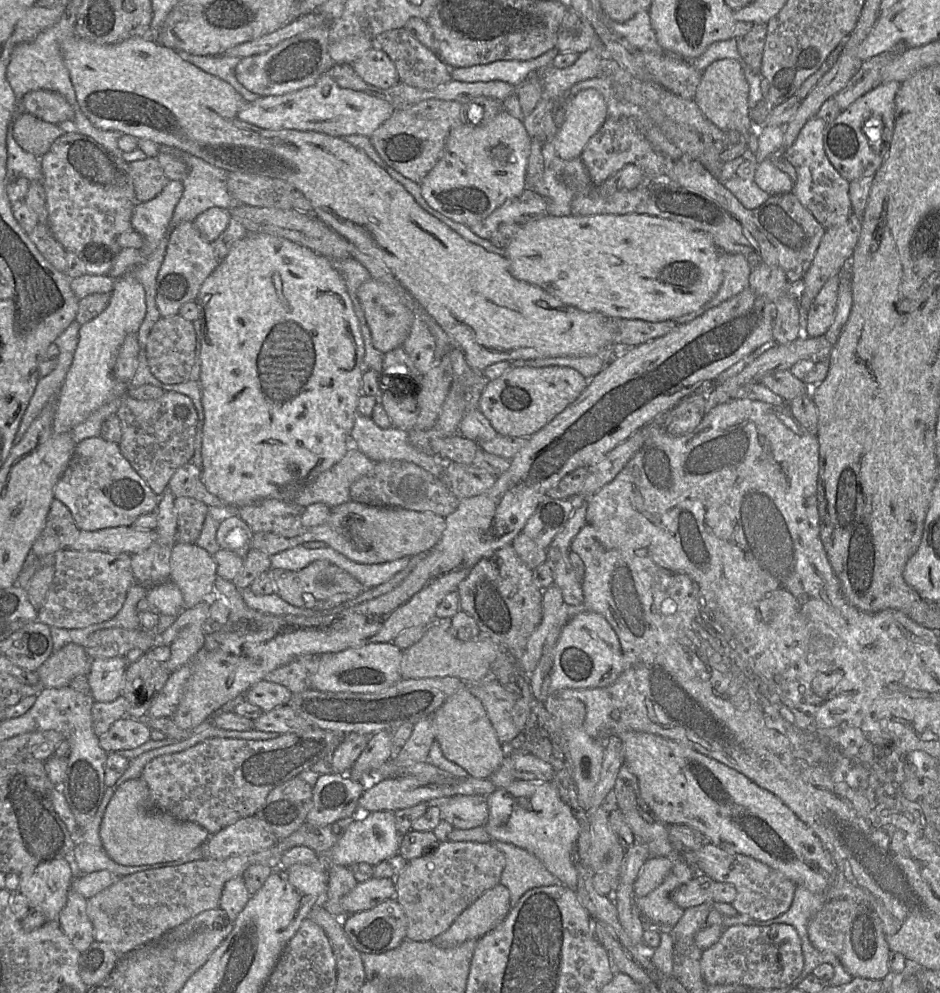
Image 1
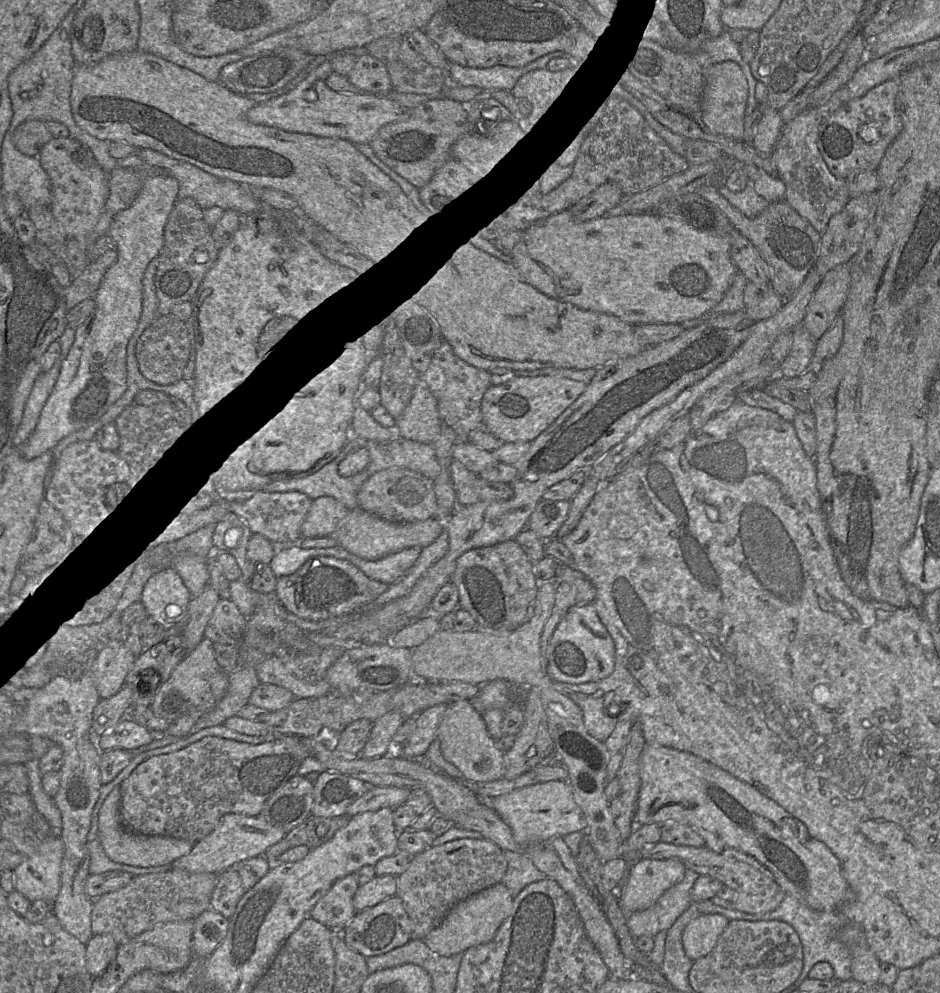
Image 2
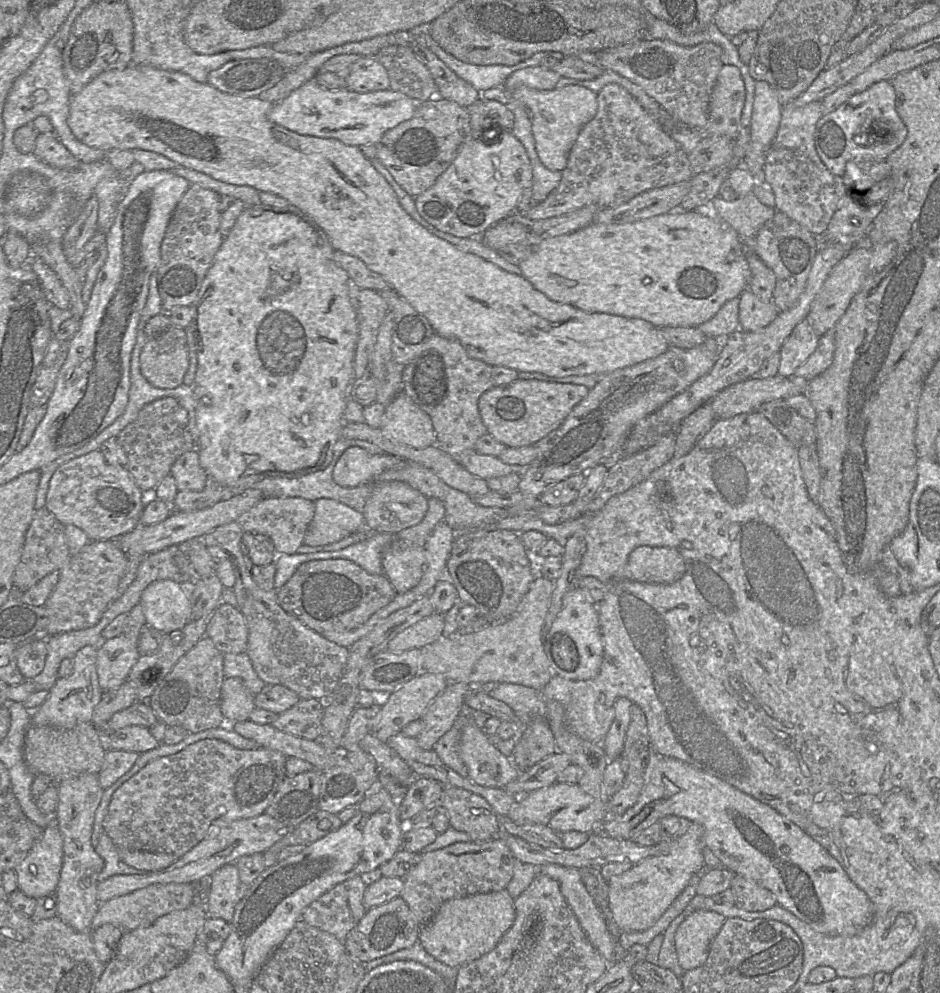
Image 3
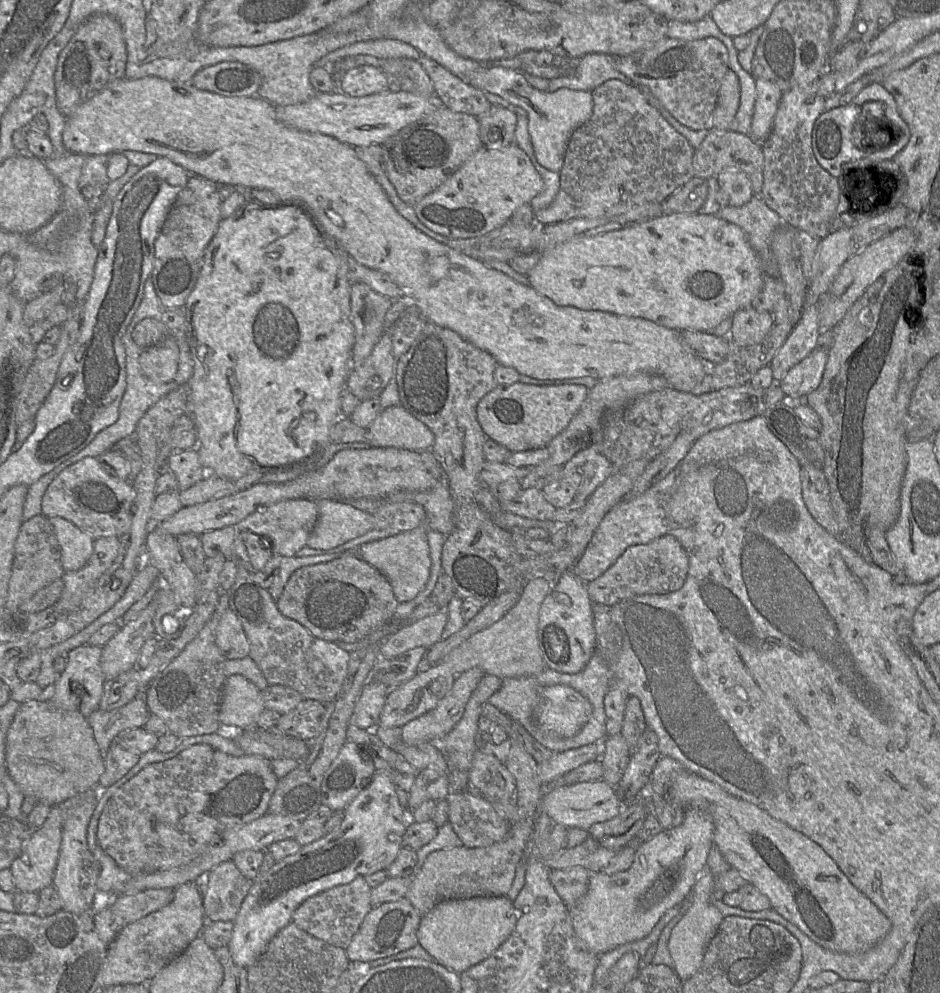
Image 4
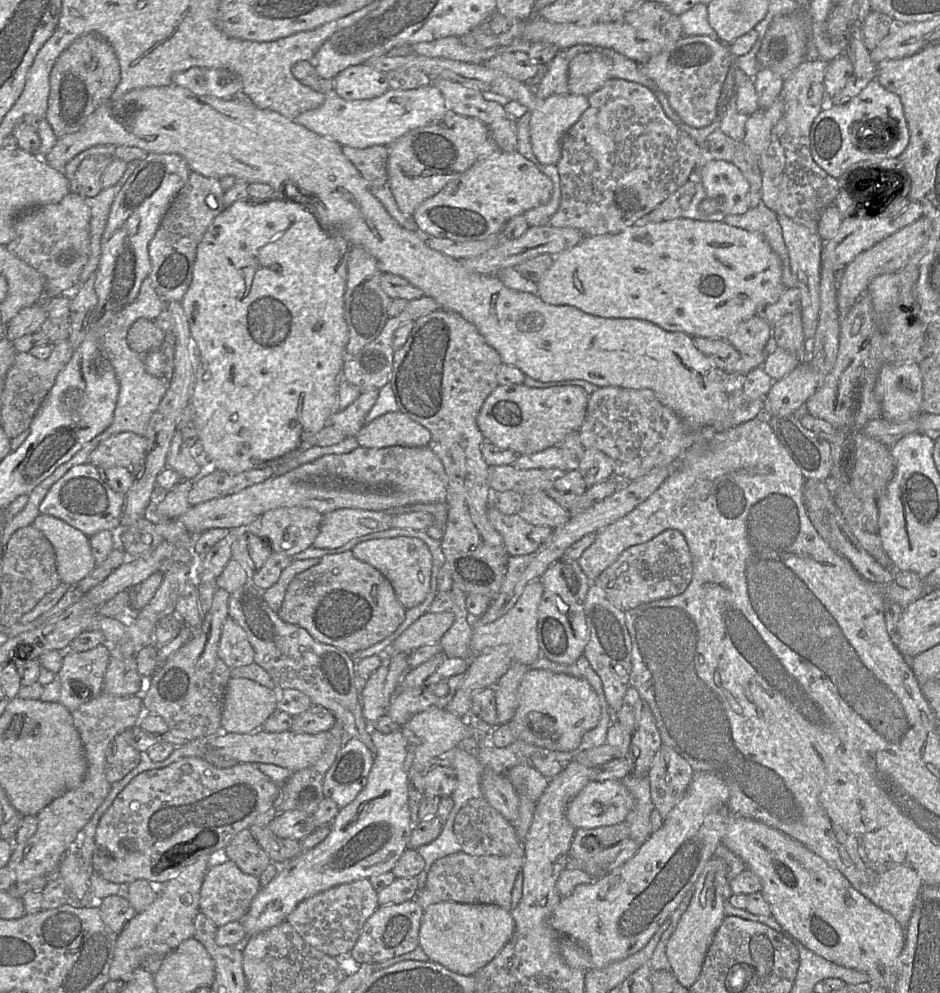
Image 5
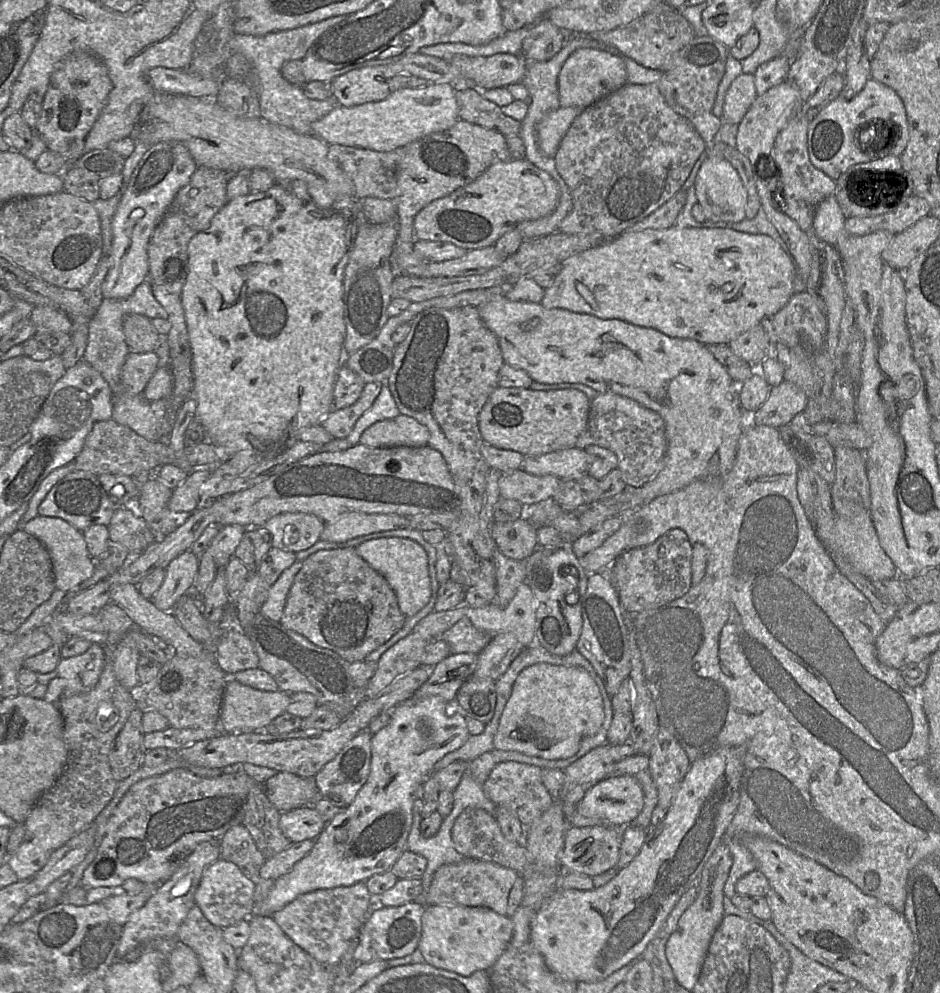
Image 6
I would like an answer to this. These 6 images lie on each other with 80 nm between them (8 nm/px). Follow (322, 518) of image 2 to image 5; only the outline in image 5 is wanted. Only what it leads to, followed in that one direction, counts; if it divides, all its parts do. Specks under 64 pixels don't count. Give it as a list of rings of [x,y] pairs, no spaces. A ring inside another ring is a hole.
[[[340,508],[323,514],[318,536],[311,547],[338,548],[350,540],[391,528],[392,515],[385,511]]]

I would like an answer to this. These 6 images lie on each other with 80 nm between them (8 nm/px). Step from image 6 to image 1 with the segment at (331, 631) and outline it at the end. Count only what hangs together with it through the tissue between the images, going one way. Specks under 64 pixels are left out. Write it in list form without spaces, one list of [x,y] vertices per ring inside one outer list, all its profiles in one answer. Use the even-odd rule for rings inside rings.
[[[317,560],[299,571],[271,568],[275,593],[287,603],[307,609],[328,610],[355,599],[366,588],[352,575],[327,560]]]

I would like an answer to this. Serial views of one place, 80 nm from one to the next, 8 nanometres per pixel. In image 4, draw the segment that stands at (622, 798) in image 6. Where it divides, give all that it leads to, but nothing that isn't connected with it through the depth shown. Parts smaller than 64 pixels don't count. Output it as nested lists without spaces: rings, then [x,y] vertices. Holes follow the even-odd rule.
[[[603,779],[588,782],[565,784],[544,793],[540,809],[546,812],[555,822],[567,828],[581,828],[589,830],[596,824],[610,820],[617,816],[623,808],[617,788]]]

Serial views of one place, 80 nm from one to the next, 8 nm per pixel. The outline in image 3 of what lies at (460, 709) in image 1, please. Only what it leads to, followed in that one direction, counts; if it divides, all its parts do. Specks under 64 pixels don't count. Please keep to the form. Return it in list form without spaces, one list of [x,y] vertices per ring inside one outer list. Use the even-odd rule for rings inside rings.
[[[472,721],[463,728],[460,755],[468,768],[469,779],[482,786],[504,788],[519,774],[511,758],[502,754],[483,727]]]

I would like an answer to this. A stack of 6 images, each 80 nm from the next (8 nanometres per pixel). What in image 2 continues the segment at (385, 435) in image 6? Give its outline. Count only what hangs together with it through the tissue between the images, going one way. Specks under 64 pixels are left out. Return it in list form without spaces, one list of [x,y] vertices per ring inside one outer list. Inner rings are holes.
[[[420,373],[409,404],[395,420],[396,434],[407,440],[432,444],[439,435],[441,425],[436,398]]]

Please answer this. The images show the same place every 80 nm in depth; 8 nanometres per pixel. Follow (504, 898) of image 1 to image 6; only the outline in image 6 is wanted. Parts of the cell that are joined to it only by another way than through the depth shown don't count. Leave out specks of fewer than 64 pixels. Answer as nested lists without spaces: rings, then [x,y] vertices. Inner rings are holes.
[[[432,905],[425,908],[422,916],[422,934],[418,949],[421,951],[425,963],[468,977],[480,970],[488,971],[505,951],[512,935],[512,919],[506,915],[497,914],[488,908]]]

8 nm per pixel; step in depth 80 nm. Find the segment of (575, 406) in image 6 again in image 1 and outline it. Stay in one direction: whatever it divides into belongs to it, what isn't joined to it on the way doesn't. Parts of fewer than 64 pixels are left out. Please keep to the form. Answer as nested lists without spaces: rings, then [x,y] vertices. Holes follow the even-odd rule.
[[[511,367],[497,379],[487,382],[479,408],[499,435],[531,437],[573,403],[587,385],[587,379],[570,367]]]

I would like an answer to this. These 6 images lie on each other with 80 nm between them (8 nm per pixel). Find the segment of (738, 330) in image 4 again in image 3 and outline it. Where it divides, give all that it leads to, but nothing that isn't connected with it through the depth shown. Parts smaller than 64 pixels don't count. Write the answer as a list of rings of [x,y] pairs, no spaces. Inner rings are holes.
[[[749,288],[745,289],[739,298],[739,328],[745,331],[753,331],[768,325],[779,312],[773,300],[763,301]]]

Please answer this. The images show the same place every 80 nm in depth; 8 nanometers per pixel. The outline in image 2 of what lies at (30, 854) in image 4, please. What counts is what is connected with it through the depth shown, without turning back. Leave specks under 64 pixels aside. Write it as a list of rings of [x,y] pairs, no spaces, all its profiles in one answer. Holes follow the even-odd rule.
[[[60,837],[45,840],[37,851],[15,868],[16,890],[29,901],[54,901],[61,887],[64,844]]]

